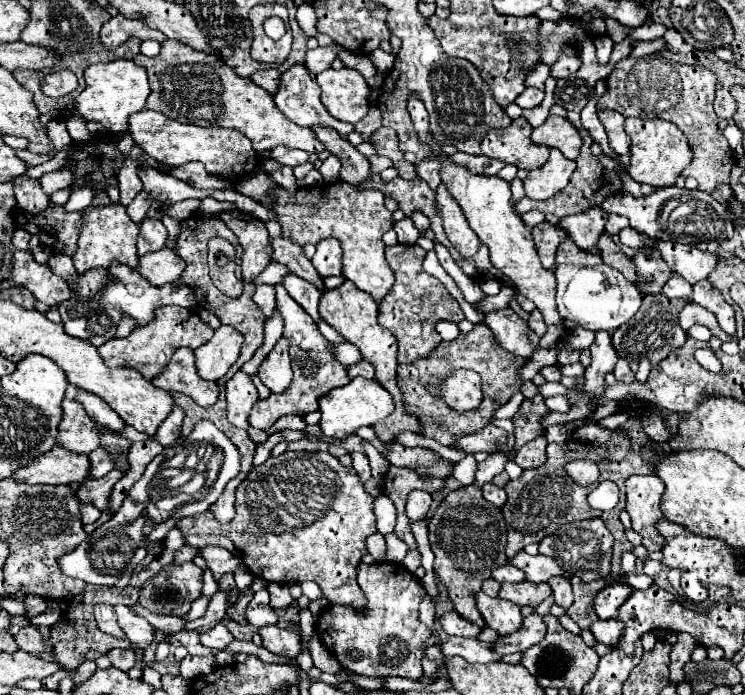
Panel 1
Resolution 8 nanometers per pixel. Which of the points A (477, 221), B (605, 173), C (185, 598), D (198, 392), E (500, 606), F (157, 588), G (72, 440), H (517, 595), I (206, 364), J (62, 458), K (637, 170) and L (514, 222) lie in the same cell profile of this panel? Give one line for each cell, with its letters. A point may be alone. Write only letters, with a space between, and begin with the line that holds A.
A L
B
C F
D
E
G
H
I
J
K

